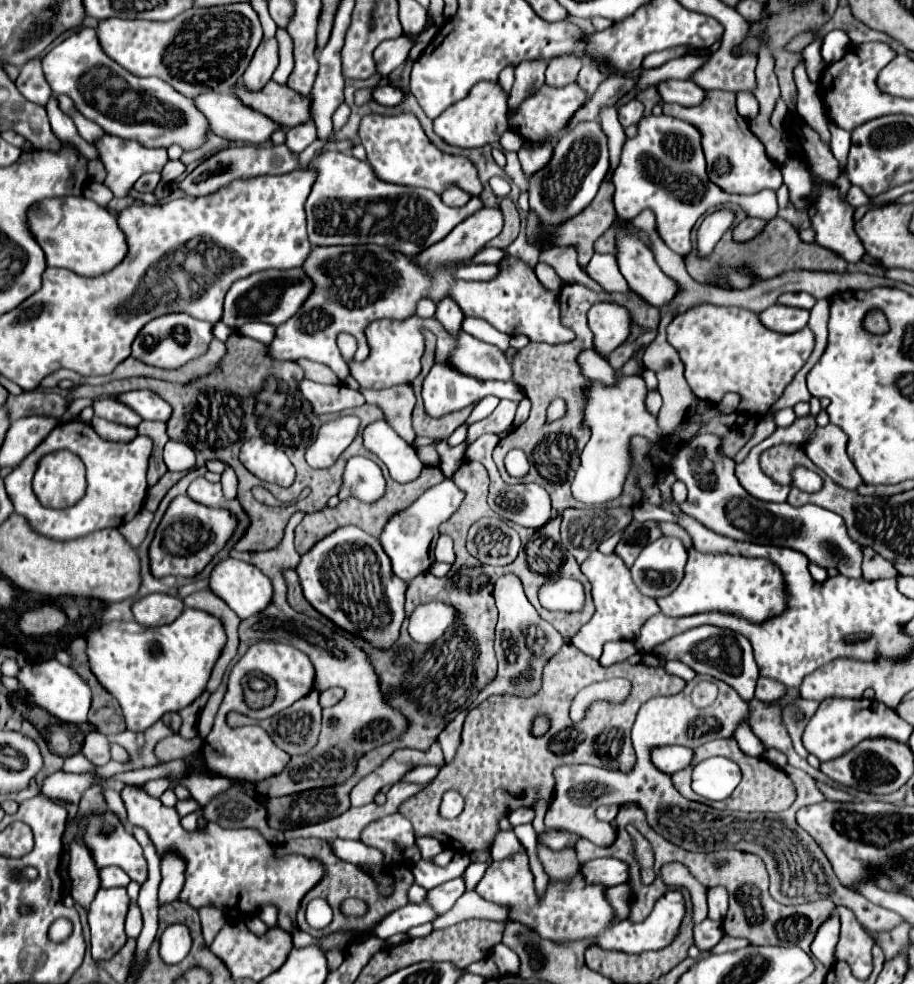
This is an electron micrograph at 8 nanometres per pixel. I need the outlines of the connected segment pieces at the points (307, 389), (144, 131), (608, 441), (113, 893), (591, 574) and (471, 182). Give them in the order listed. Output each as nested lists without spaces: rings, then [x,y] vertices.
[[[309,379],[301,381],[301,393],[313,405],[317,415],[339,413],[349,407],[361,407],[365,403],[363,395],[345,385],[321,385]]]
[[[83,27],[51,49],[43,57],[43,73],[55,95],[63,93],[71,97],[77,111],[97,123],[105,133],[135,139],[147,147],[169,147],[177,143],[183,149],[195,149],[205,143],[207,123],[199,109],[191,105],[191,99],[157,77],[135,77],[111,61],[103,49],[99,49],[95,29]]]
[[[619,371],[617,379],[619,383],[615,387],[593,381],[585,405],[585,423],[591,427],[591,439],[579,457],[581,461],[571,483],[571,491],[575,499],[587,505],[603,505],[621,495],[623,481],[629,469],[629,439],[633,435],[643,435],[651,443],[659,443],[665,437],[665,433],[657,425],[657,419],[645,409],[645,381],[641,377],[621,375]]]
[[[99,889],[89,911],[91,953],[95,961],[113,957],[127,941],[123,925],[129,909],[127,889]]]
[[[599,551],[591,553],[583,563],[581,563],[583,575],[591,583],[591,595],[593,595],[593,605],[595,613],[593,617],[579,629],[579,633],[571,639],[571,643],[581,649],[583,653],[591,655],[593,659],[601,657],[603,643],[607,641],[621,641],[621,639],[635,639],[639,635],[639,629],[647,617],[659,613],[659,607],[655,605],[655,599],[645,597],[639,593],[635,587],[629,569],[619,561],[619,557],[613,553],[613,557],[601,557]]]
[[[413,113],[365,115],[359,125],[359,139],[367,151],[367,161],[373,167],[373,173],[381,181],[409,187],[425,187],[435,191],[437,195],[455,185],[471,195],[481,195],[481,183],[473,161],[463,155],[449,155],[439,151],[425,135],[419,119]]]

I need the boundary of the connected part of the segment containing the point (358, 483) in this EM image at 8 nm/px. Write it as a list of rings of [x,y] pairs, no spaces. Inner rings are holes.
[[[353,457],[347,461],[339,499],[347,499],[353,495],[365,503],[371,503],[379,499],[383,493],[385,493],[385,479],[377,463],[373,463],[367,457]]]

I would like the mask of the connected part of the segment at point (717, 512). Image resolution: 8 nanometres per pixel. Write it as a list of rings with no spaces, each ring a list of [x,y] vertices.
[[[701,433],[687,445],[683,445],[671,461],[673,475],[687,485],[687,499],[679,503],[679,509],[711,531],[719,535],[727,535],[739,541],[751,543],[765,543],[765,545],[779,545],[795,549],[807,559],[823,569],[835,567],[841,575],[859,579],[861,577],[861,561],[863,551],[861,545],[855,543],[847,535],[845,521],[823,507],[817,505],[801,505],[793,507],[785,503],[765,503],[753,499],[737,481],[735,477],[735,461],[721,453],[721,437],[711,433]]]

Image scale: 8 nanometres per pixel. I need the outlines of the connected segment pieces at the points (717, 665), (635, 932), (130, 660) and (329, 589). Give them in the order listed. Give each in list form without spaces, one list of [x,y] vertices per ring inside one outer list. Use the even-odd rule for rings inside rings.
[[[703,625],[703,627],[695,627],[691,631],[685,631],[677,637],[671,637],[665,643],[659,643],[657,647],[653,647],[651,653],[663,661],[675,659],[675,661],[681,661],[687,667],[691,667],[695,673],[705,673],[719,681],[725,681],[727,685],[737,689],[737,693],[745,701],[753,699],[755,685],[759,679],[759,667],[753,659],[753,649],[751,649],[749,641],[743,639],[739,633],[733,633],[729,629],[719,629],[713,625]]]
[[[515,853],[501,861],[491,861],[487,873],[475,889],[485,901],[509,907],[509,919],[529,927],[543,939],[555,943],[571,943],[581,939],[591,939],[593,945],[611,951],[639,953],[639,951],[659,951],[673,943],[679,933],[685,903],[681,891],[667,891],[653,907],[651,915],[643,923],[633,923],[629,919],[617,921],[613,907],[603,899],[603,885],[591,885],[585,881],[583,873],[577,871],[569,881],[551,881],[551,887],[543,895],[535,891],[533,873],[529,867],[527,853]]]
[[[183,609],[183,613],[171,623],[171,625],[163,625],[163,627],[143,627],[139,625],[137,621],[109,621],[109,623],[103,623],[101,627],[97,629],[89,629],[83,633],[83,639],[87,641],[87,657],[89,657],[89,665],[91,665],[91,673],[97,677],[97,681],[103,685],[103,689],[107,689],[121,705],[123,709],[123,715],[127,719],[127,727],[131,731],[143,731],[147,729],[149,725],[153,725],[157,719],[161,719],[165,713],[169,711],[181,711],[183,707],[191,705],[191,701],[195,701],[195,697],[199,697],[203,691],[205,691],[205,685],[211,677],[211,669],[217,661],[217,657],[221,655],[221,649],[225,645],[225,629],[221,625],[219,619],[215,619],[213,615],[205,613],[205,611],[199,611],[199,609]]]
[[[353,525],[341,527],[303,553],[295,571],[305,599],[339,629],[361,637],[381,651],[391,649],[399,639],[399,629],[405,619],[403,603],[407,583],[399,581],[391,571],[391,561],[379,539]]]

